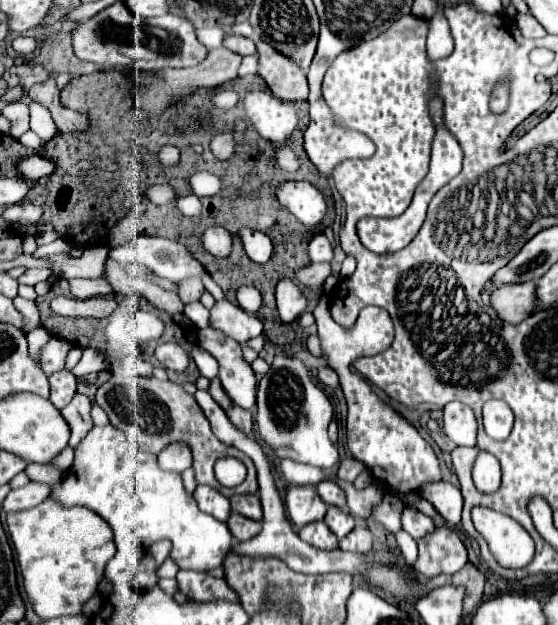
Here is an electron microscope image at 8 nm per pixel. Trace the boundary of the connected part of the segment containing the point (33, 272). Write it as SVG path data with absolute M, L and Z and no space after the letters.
M31 268L31 270L27 270L19 278L19 284L31 284L31 286L35 286L39 282L45 282L49 276L51 276L51 270L49 268Z

